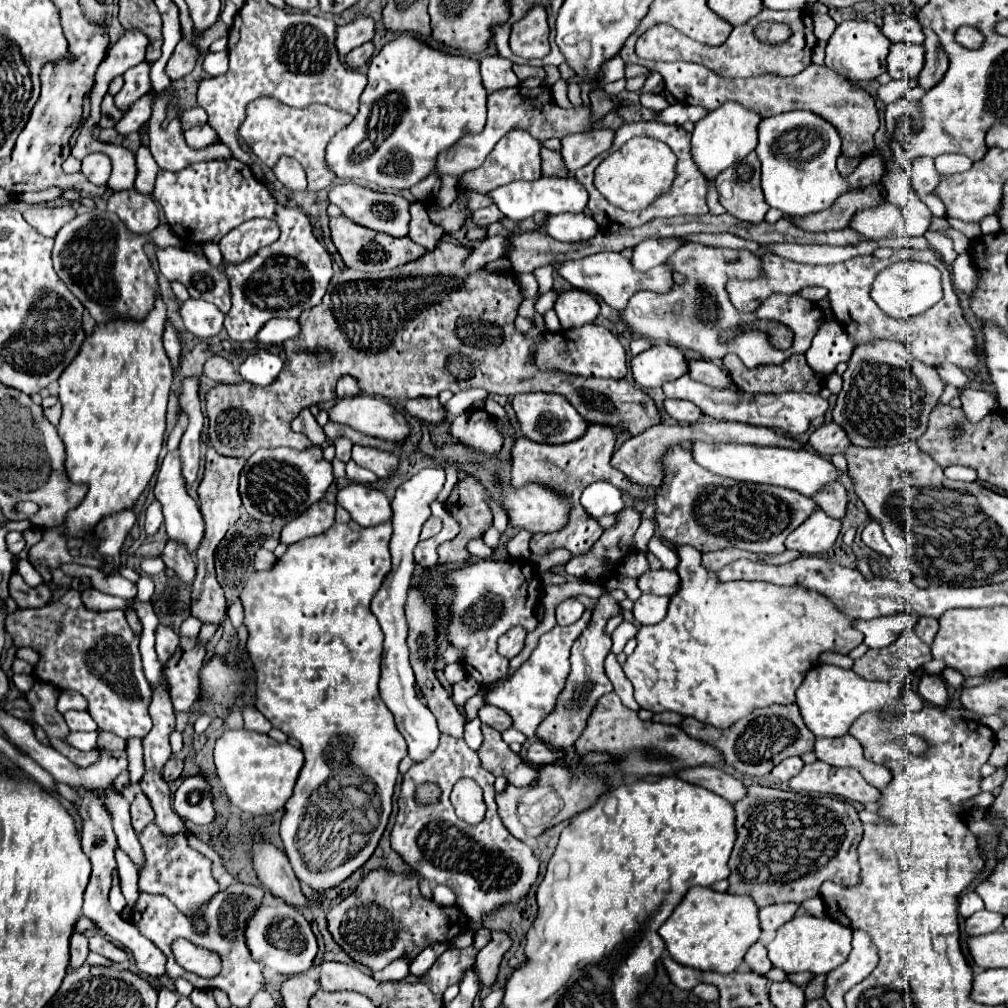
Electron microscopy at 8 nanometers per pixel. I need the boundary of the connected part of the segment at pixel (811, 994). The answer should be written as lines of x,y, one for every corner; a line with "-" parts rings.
816,975
806,987
804,987
804,993
806,993
806,999
816,999
816,997
822,997
824,995
824,975

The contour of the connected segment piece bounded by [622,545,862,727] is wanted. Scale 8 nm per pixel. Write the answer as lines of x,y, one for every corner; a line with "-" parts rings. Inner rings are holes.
676,545
676,553
680,557
680,565
678,565
678,575
682,579
680,591
670,599
668,615
660,623
640,627
640,631
636,633
638,645
636,645
634,653
628,655
628,659
622,665
626,677
634,685
634,697
642,709
648,709
652,713
674,711
680,715
696,717
698,721
710,723
714,727
730,727
730,725
734,725
736,719
740,719
742,715
748,715
754,707
766,707
770,703
782,703
782,705
794,703
796,701
794,693
796,693
798,685
804,681
804,673
818,665
818,655
822,651
850,653
856,645
862,643
862,635
858,635
858,631
854,631
850,627
852,619
846,619
846,615
838,615
838,611
834,611
834,607
830,607
830,603
826,603
826,599
822,599
822,595
814,595
814,591
802,591
802,587
780,587
780,585
772,585
766,581
728,581
728,583
722,583
722,581
718,581
716,573
702,567
702,553
698,549
688,547
688,545

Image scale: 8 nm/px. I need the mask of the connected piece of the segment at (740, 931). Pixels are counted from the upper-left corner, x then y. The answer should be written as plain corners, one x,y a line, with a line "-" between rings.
694,887
658,929
670,957
700,971
732,973
740,967
748,947
760,939
758,907
750,897
718,893
710,887

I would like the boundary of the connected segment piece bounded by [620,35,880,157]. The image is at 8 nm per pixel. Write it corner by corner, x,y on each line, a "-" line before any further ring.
632,35
626,41
626,47
620,51
620,57
624,63
638,63
644,65
650,71
656,71
664,79
666,91
670,91
678,103
684,105
700,105
704,109
716,109
726,99
734,99
742,103
744,107
750,107
758,111
762,117
772,117
778,113
794,111
794,109
808,109
816,115
822,115
826,121
834,123
842,135
842,153
846,157
860,157
866,155
874,147
874,133
878,131
878,111
874,105
874,99
870,93
866,93
862,87
854,85
846,77
838,75
836,71
830,71
824,65
808,65
806,71
794,75
794,77
780,77
780,75
756,75
746,79
728,79
722,77
704,65
692,62
664,62
644,60
636,57
634,53
636,37

